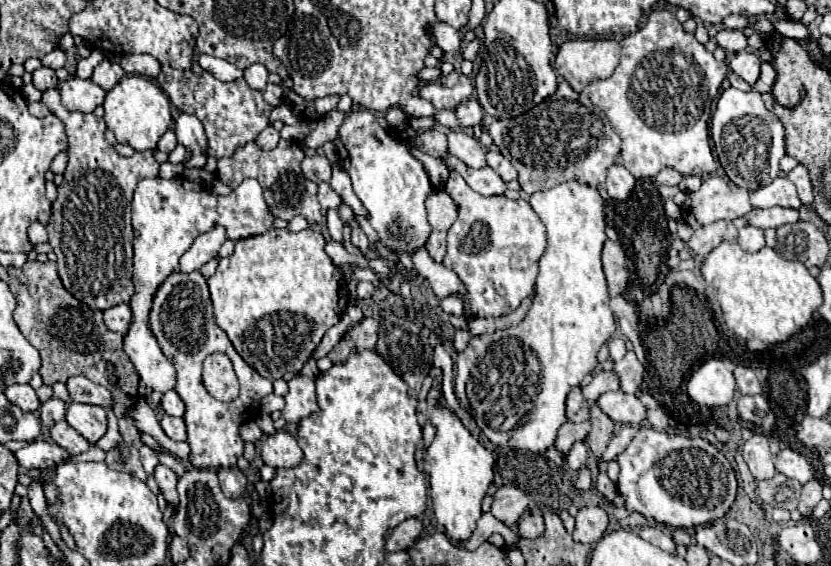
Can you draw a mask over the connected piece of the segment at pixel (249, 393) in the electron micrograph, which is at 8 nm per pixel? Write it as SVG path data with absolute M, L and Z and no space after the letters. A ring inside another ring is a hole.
M194 270L190 274L174 272L170 274L154 294L150 310L150 330L158 340L164 356L174 364L178 372L176 392L186 404L186 428L190 444L190 466L218 470L236 466L238 456L244 452L244 440L240 438L240 426L248 420L256 420L260 414L260 400L272 392L272 382L260 378L240 354L234 350L226 332L216 326L214 310L208 294L206 278ZM212 352L224 352L236 364L236 376L240 380L240 396L232 402L214 400L202 384L202 362Z

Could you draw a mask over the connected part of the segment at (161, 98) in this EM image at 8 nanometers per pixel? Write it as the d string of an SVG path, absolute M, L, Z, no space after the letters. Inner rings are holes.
M124 76L104 100L106 126L116 134L116 140L130 144L134 150L154 150L162 134L170 128L170 100L160 86L144 76Z

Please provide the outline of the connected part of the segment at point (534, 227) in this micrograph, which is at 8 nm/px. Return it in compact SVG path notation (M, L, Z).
M454 170L446 182L446 190L458 204L458 218L448 230L446 256L442 264L456 272L466 286L466 294L460 298L474 318L506 316L516 310L524 298L534 294L538 260L546 246L544 224L536 218L536 212L526 200L482 196Z

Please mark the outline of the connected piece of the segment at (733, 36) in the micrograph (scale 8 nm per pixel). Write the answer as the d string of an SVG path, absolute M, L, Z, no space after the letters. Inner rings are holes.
M722 30L720 34L718 34L718 40L720 40L720 46L722 48L742 48L742 38L744 36L740 36L742 32L738 32L738 30Z

